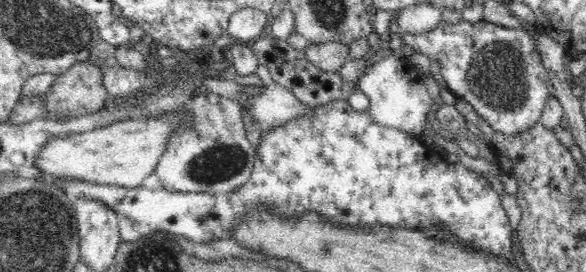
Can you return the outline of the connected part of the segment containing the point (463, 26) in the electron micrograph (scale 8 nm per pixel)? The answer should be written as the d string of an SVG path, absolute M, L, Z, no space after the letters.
M443 20L433 31L412 35L404 33L405 46L427 55L430 61L438 61L445 85L473 107L497 133L515 135L527 131L540 120L545 105L554 92L553 82L547 68L537 50L538 39L529 35L524 29L507 29L501 25L488 23L485 20L468 23L461 20L459 23L447 25Z

